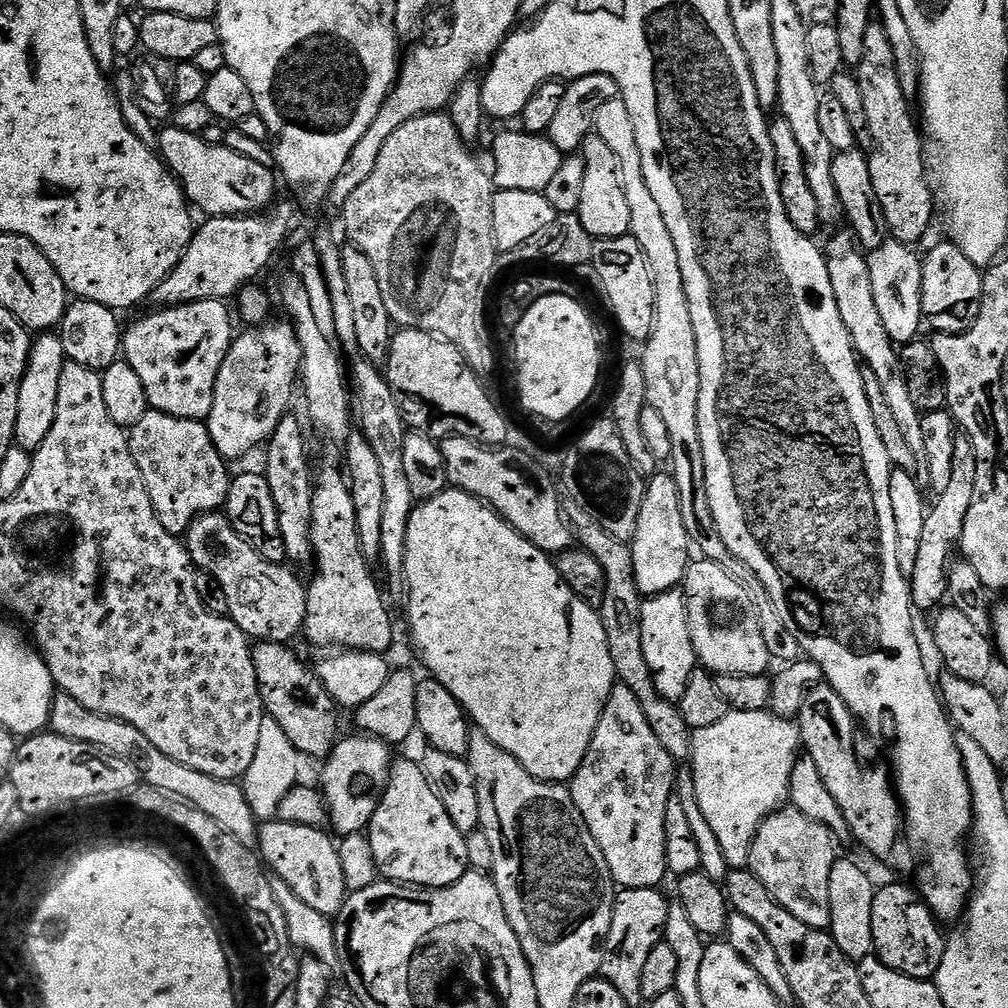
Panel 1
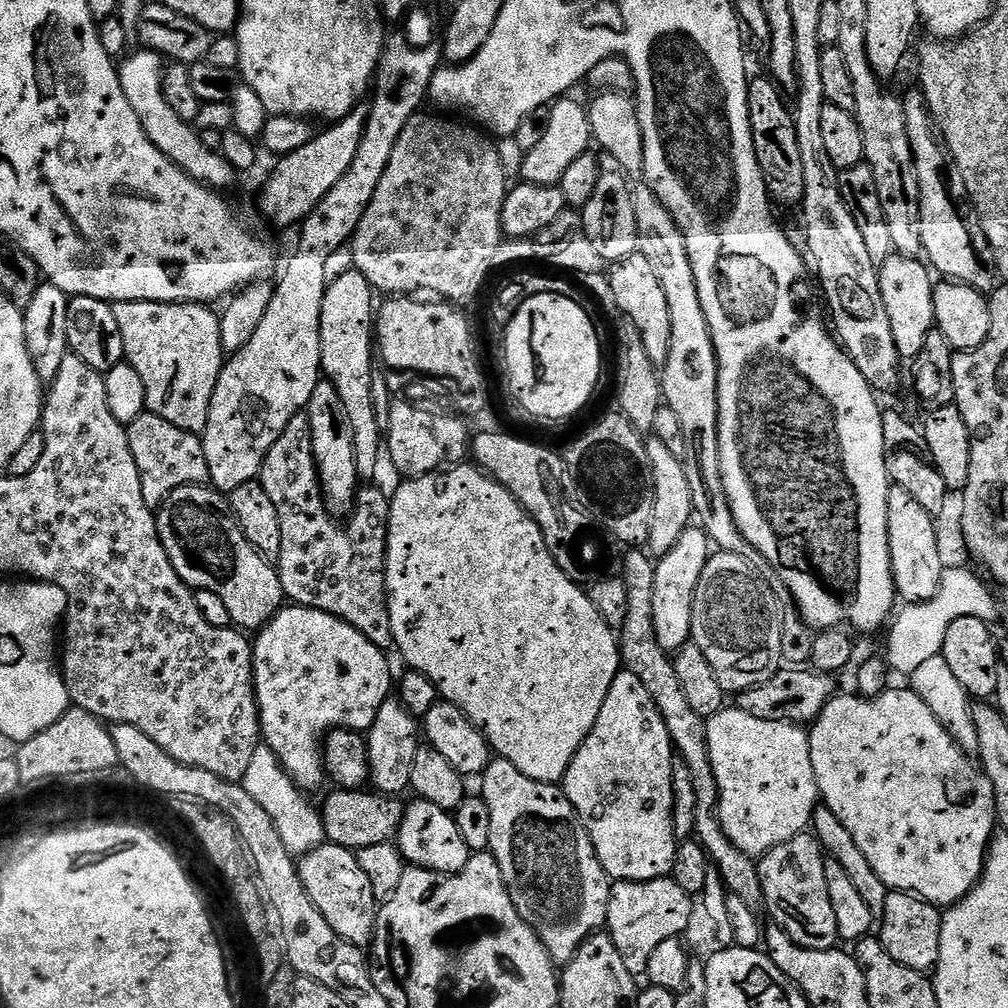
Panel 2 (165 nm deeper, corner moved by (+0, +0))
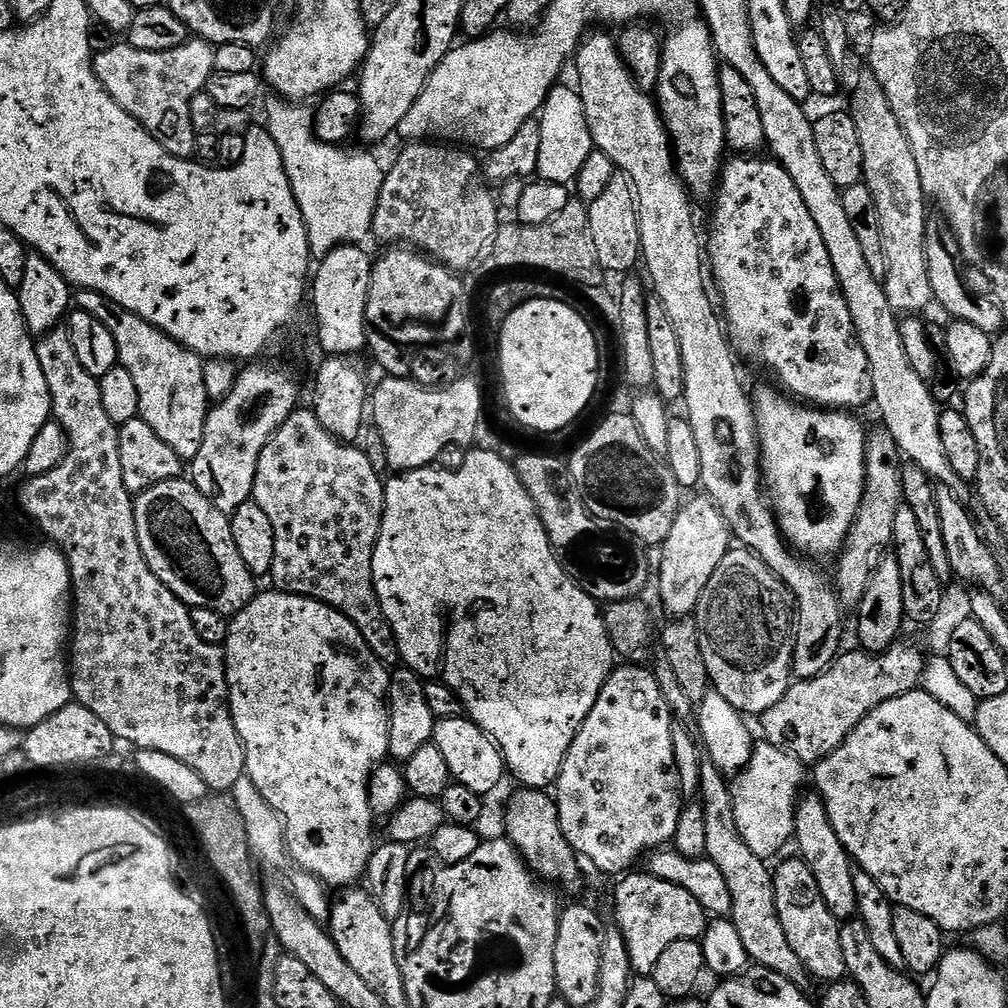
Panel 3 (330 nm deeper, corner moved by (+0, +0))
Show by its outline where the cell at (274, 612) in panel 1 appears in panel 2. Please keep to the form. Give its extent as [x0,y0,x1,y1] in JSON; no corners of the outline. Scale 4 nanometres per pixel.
[156,484,285,629]

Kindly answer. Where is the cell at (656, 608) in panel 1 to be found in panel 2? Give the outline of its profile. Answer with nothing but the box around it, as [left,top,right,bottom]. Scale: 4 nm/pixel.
[654,526,710,654]

